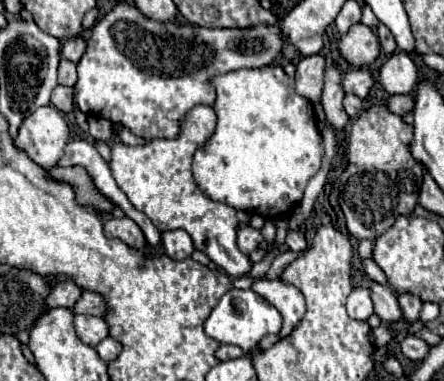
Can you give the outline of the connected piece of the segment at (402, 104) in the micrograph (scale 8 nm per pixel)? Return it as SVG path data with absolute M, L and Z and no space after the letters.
M391 95L387 101L389 111L393 111L397 115L405 115L407 111L413 109L413 105L415 105L415 101L411 95Z

